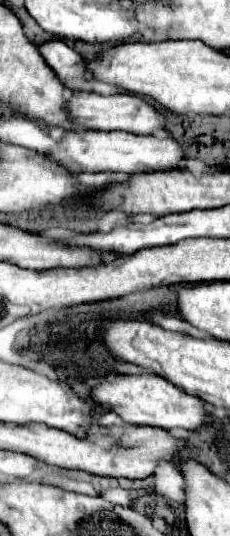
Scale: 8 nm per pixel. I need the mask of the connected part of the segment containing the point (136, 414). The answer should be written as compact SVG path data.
M128 374L118 378L102 378L100 384L92 390L92 398L104 410L116 412L126 424L134 426L154 426L154 428L184 428L184 430L200 430L206 426L210 412L198 396L190 396L166 378L148 376L148 374Z

